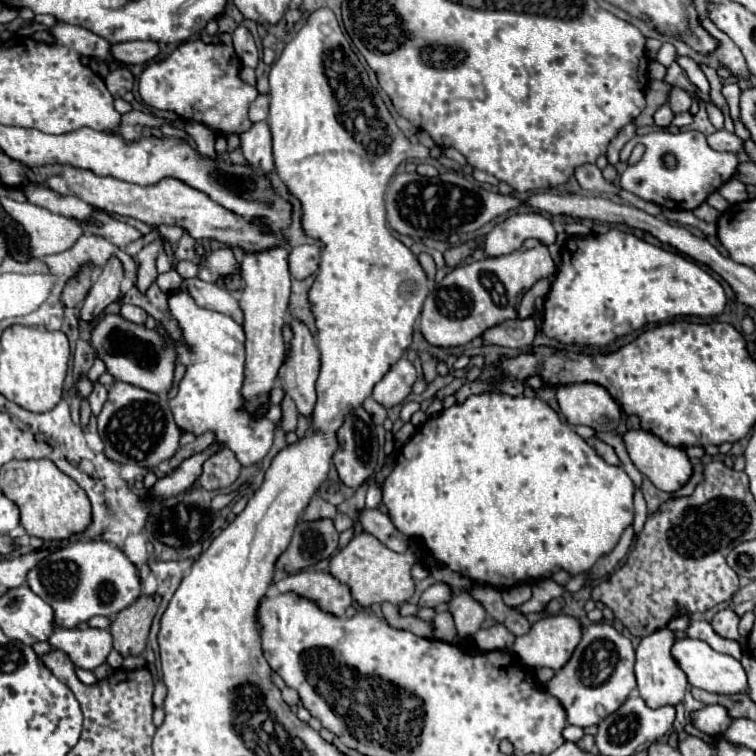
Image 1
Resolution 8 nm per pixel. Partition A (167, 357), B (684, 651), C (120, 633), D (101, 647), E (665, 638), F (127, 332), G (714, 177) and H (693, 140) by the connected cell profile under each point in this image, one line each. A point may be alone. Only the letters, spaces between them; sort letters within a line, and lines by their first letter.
A F
B
C
D
E
G H

